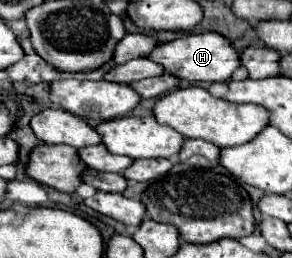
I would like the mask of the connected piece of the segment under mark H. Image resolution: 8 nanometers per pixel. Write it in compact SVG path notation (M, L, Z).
M214 31L192 33L192 35L184 35L180 39L174 39L170 43L162 43L150 53L150 59L164 65L166 71L170 71L172 75L176 75L180 79L208 81L208 83L228 81L232 71L236 67L240 67L240 55L234 49L234 43L230 39L226 39L224 35L214 33Z

